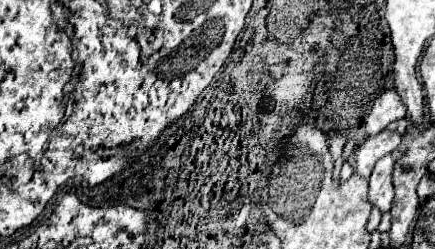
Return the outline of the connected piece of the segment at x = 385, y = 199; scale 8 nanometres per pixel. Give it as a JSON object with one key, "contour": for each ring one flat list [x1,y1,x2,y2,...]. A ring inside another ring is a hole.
{"contour":[[392,153,382,157,372,175,370,175,370,191,368,191,368,201,376,207,380,207,382,213,390,211,392,201,394,201,394,187,392,187,392,171,394,171,394,157]]}

